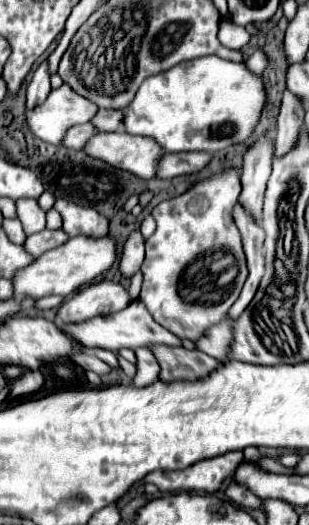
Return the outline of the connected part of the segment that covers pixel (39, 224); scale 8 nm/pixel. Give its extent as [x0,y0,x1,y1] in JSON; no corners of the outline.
[17,200,45,236]

